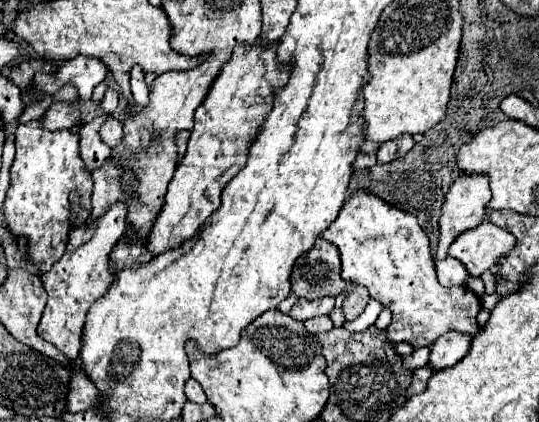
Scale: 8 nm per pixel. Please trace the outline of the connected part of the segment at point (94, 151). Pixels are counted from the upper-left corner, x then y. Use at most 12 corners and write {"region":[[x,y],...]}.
{"region":[[105,116],[81,126],[81,158],[97,170],[111,152],[99,138]]}

